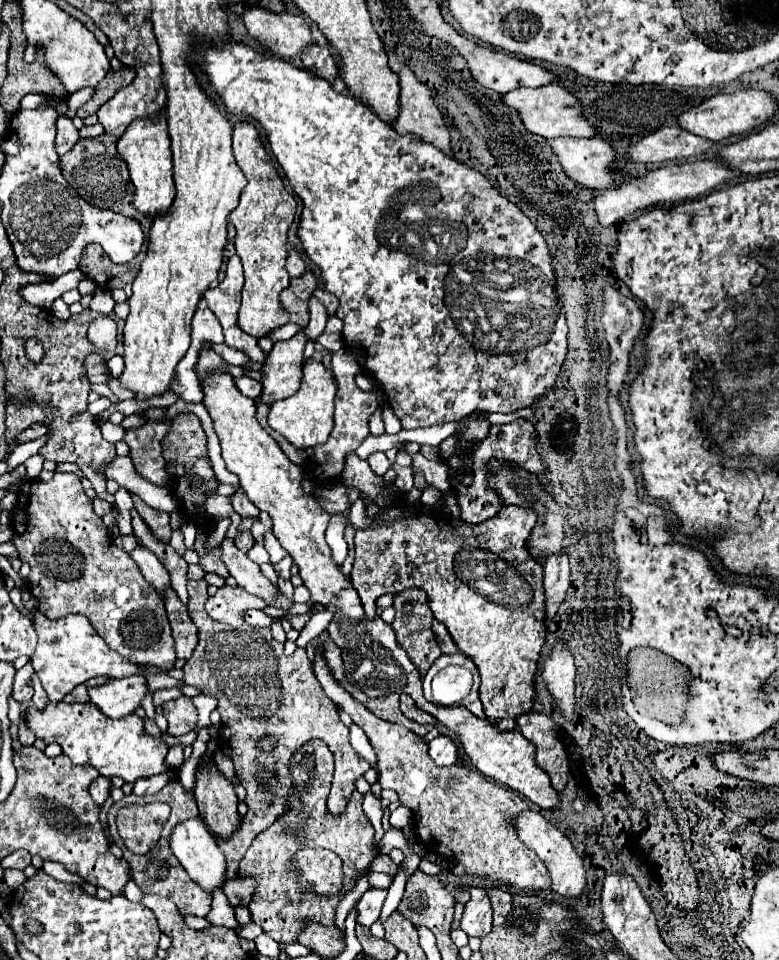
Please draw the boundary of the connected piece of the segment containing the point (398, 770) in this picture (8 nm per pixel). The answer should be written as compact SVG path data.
M322 631L320 635L316 635L310 645L314 647L314 675L320 681L322 689L326 691L326 695L340 707L344 709L352 721L356 725L362 727L362 731L368 735L376 755L378 755L378 783L382 789L394 789L400 797L400 803L410 807L414 813L414 831L418 835L418 839L432 851L442 853L448 859L456 859L466 867L466 873L480 873L480 875L492 875L494 883L492 885L506 885L510 893L528 893L532 889L550 889L550 875L546 871L546 867L542 865L542 861L536 857L534 851L530 851L528 847L524 847L514 829L510 827L512 819L522 811L528 809L528 803L522 799L522 795L518 795L516 791L502 787L490 779L486 779L486 775L482 775L480 771L472 771L468 767L462 767L460 763L452 765L452 767L438 767L434 765L434 761L428 755L428 741L424 737L418 737L416 733L410 733L410 729L406 729L404 725L394 725L390 721L382 721L378 719L374 713L370 713L360 701L356 701L346 689L342 689L342 685L338 685L338 681L334 681L334 675L330 673L326 659L322 659L322 645L324 641L330 641L330 635L326 631Z

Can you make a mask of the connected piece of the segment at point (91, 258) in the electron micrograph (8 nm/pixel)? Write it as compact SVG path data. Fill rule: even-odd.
M86 247L80 261L80 271L94 279L102 289L118 289L124 287L128 281L128 267L116 265L110 259L102 259L102 247Z

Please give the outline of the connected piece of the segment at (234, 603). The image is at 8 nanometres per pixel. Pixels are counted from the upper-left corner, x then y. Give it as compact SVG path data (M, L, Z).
M224 585L214 597L206 601L206 613L230 627L240 627L244 623L243 613L248 609L264 609L266 603L258 597L246 593L242 587Z

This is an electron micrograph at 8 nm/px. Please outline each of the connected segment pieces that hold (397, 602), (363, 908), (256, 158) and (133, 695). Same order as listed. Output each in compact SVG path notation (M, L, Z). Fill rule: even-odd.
M404 589L394 595L394 609L396 619L392 621L392 629L396 633L398 645L406 649L410 661L420 671L420 677L426 675L430 665L440 657L440 649L436 643L436 637L432 633L432 621L434 615L428 607L428 597L424 589ZM412 601L414 611L410 617L402 615L402 603Z
M370 889L362 895L362 901L358 903L358 923L370 927L378 917L382 903L388 895L388 889Z
M248 121L234 125L234 157L248 179L238 207L230 213L230 221L236 227L236 255L242 259L246 279L242 287L238 325L252 337L264 337L270 329L288 323L288 315L280 305L278 295L290 283L290 275L286 273L288 229L294 221L296 199L286 191L274 161L260 141L258 129Z
M130 675L122 679L110 679L102 687L88 689L88 693L90 701L106 717L126 717L142 705L142 699L150 693L150 689L146 689L144 675Z

